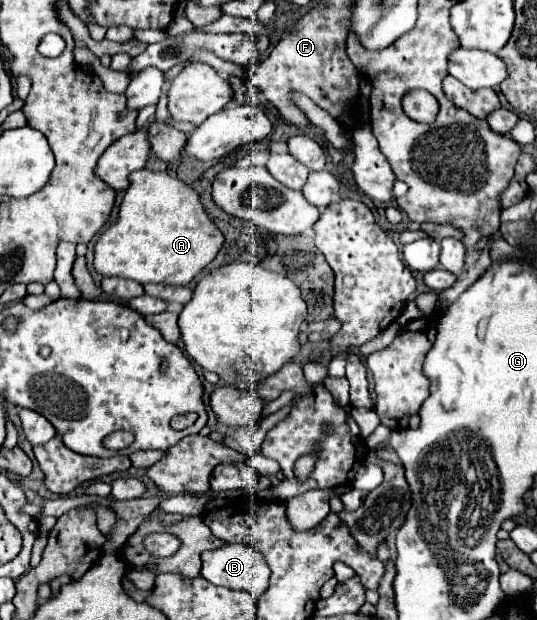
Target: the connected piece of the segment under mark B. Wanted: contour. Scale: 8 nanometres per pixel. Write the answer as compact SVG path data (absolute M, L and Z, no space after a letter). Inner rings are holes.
M227 544L219 550L203 552L203 556L201 556L201 560L203 560L201 576L215 586L223 586L223 588L229 588L229 590L245 590L253 598L259 598L269 586L269 568L267 568L267 564L263 564L263 558L257 556L257 554L259 552L255 552L247 544Z

